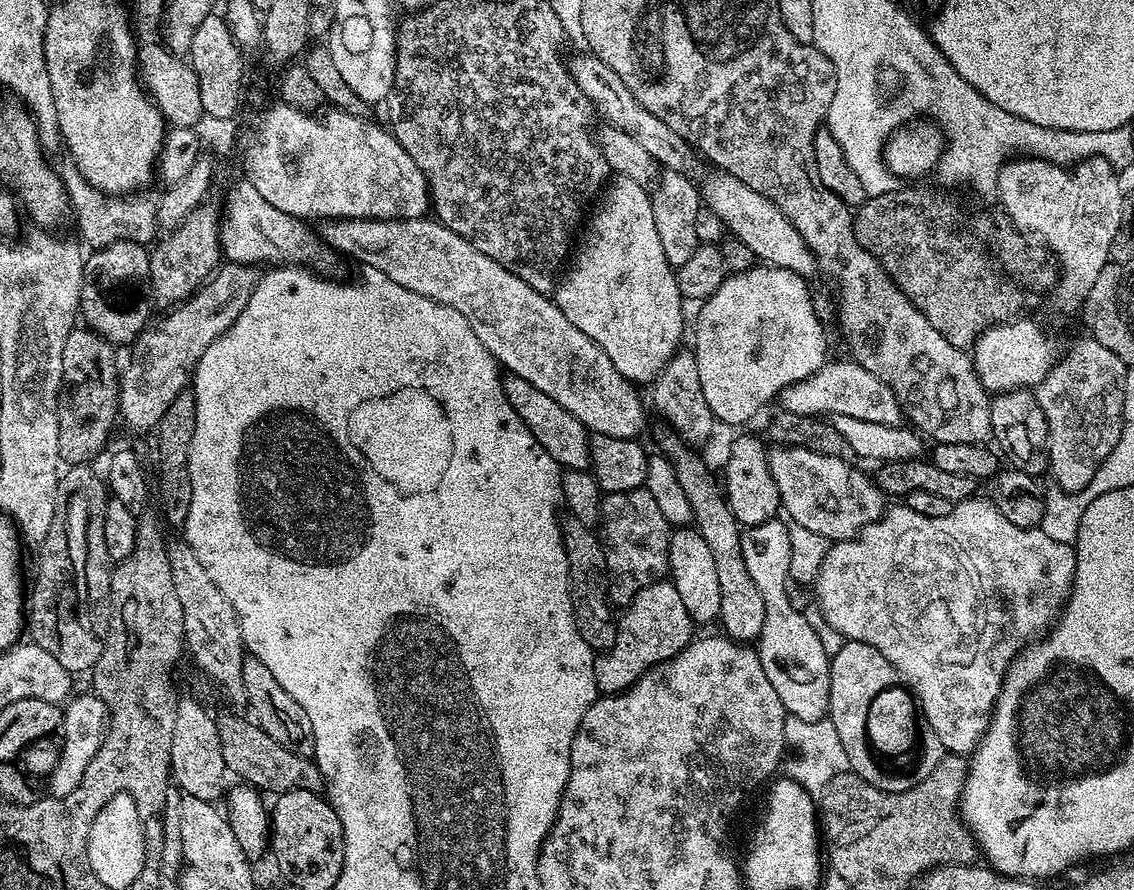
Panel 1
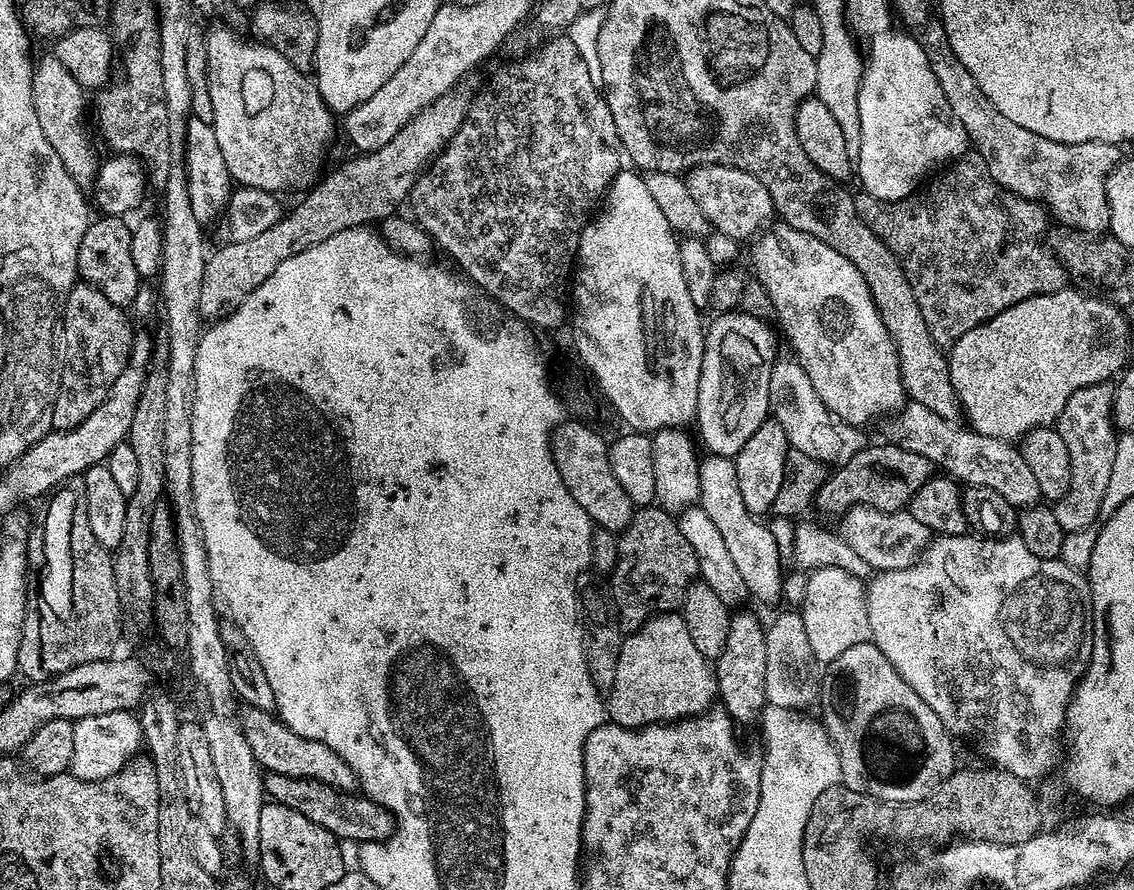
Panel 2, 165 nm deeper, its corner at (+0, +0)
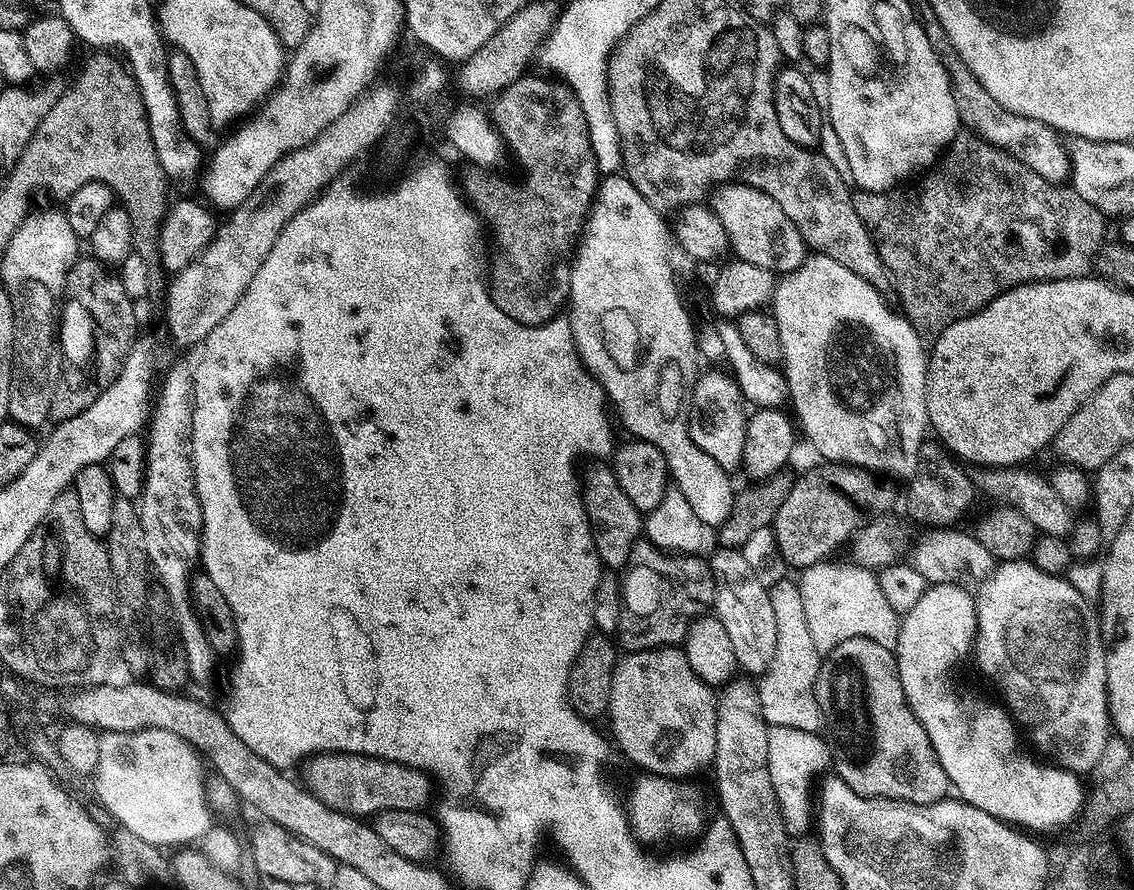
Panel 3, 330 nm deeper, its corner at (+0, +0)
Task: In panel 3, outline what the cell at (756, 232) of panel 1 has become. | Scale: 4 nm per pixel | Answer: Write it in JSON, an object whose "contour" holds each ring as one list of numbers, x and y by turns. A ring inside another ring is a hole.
{"contour":[[812,254,805,259,802,266,798,266,792,272,781,275,777,279,776,293,772,297,770,305,770,315,777,324,778,334,781,335,782,354,784,356,782,371,784,379,788,381,788,400,793,408,791,411,798,421,798,428,803,439,805,436,812,443,813,450,820,455,819,459,834,464,847,464,873,474,885,472,886,475,897,476,901,482,904,482,916,473,918,450,926,439,926,433,930,428,926,414,928,352,925,341,921,340,907,316,901,314,895,307,893,307,894,309,888,308,887,302,880,296,883,296,881,289,862,278,858,278,858,274,854,274,854,270,846,270,846,266,842,266,842,262,834,262,834,258,829,256]]}

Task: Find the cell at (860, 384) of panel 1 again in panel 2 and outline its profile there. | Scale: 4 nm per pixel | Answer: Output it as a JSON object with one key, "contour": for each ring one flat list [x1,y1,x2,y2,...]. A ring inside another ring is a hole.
{"contour":[[907,401,902,411,895,415,889,428,887,439,912,453,928,458,943,473,963,485,982,485,998,491,1006,502,1019,509,1027,508,1041,499,1040,487,1031,473,1030,466,1022,457,1020,450,1009,441,990,438,978,434,959,423,942,418,921,403]]}

